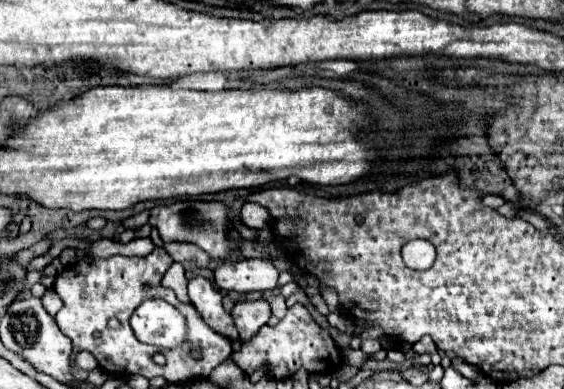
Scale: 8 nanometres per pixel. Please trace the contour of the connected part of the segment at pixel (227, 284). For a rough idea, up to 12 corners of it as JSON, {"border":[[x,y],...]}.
{"border":[[227,260],[215,270],[221,290],[267,292],[279,272],[271,260]]}

